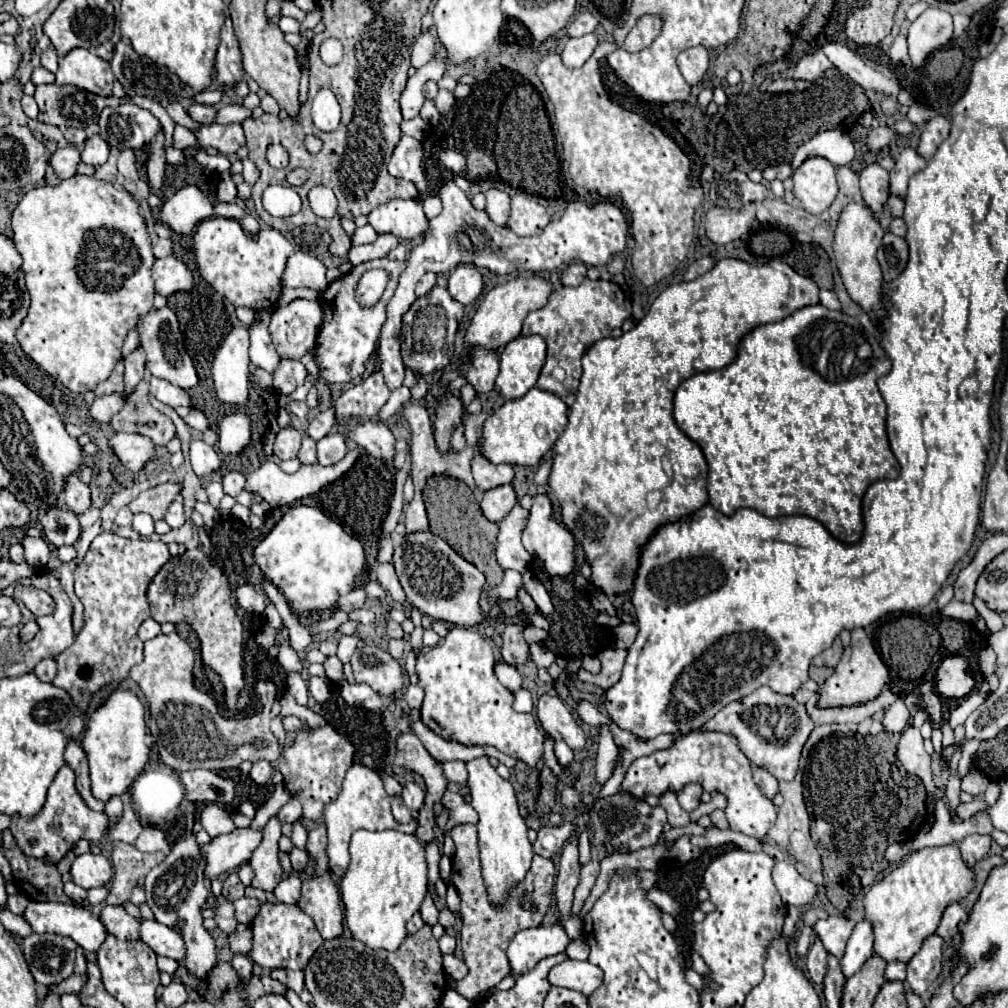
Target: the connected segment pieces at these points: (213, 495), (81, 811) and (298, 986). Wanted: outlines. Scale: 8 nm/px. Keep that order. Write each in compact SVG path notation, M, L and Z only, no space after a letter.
M211 482L211 484L207 484L207 486L205 486L205 490L207 490L207 494L209 494L209 504L211 504L213 508L219 508L221 498L225 496L223 486L221 486L219 482Z
M67 764L61 766L55 780L51 782L43 810L35 818L21 818L19 814L15 814L9 826L17 846L21 848L21 852L25 852L25 856L47 858L53 862L59 862L81 838L89 842L99 842L103 832L107 832L107 828L109 828L109 818L103 812L89 810L81 800L81 796L77 796L75 774Z
M271 970L271 978L277 978L281 984L285 984L289 990L297 994L305 988L301 970Z

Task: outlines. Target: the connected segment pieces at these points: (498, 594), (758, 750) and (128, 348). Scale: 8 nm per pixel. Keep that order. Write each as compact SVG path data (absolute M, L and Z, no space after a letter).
M507 570L503 582L497 588L489 588L489 594L495 602L499 600L509 600L517 596L517 590L521 586L521 574L517 570Z
M757 688L741 700L727 704L721 712L709 718L701 726L701 730L725 732L735 736L737 746L751 762L755 762L759 768L765 768L775 778L793 780L801 748L813 730L813 720L807 714L805 704L797 702L793 696L777 694L771 688Z
M133 326L131 332L127 334L127 340L123 344L123 356L127 356L129 352L133 352L133 348L137 348L139 344L139 326Z

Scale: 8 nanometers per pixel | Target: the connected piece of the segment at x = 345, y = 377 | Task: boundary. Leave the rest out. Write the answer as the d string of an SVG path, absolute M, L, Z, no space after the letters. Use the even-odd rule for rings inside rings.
M371 260L365 264L353 266L351 272L333 280L327 286L325 294L319 296L319 304L323 308L323 322L321 322L319 332L317 332L313 360L319 368L319 376L325 378L329 384L347 384L347 382L353 382L353 380L363 376L365 364L377 348L381 328L387 320L387 314L385 314L387 304L397 288L397 278L403 270L405 270L405 262L399 262L399 260ZM369 268L385 268L385 270L389 270L391 278L387 282L387 288L385 288L381 300L373 308L365 310L355 302L355 286L357 286L359 276Z

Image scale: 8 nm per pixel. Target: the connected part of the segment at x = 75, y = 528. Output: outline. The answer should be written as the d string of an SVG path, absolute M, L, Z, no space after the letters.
M61 506L49 508L41 520L45 538L53 544L53 546L65 546L65 544L75 544L79 534L81 534L81 526L79 526L79 518L73 510L65 510Z

